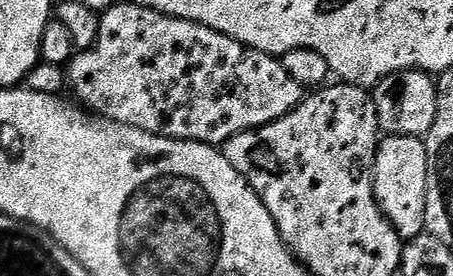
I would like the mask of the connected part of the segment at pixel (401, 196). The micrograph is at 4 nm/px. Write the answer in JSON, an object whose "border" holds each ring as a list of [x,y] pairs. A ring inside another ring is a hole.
{"border":[[[387,135],[378,145],[374,163],[374,197],[388,222],[403,241],[423,235],[426,226],[428,154],[417,136]]]}

